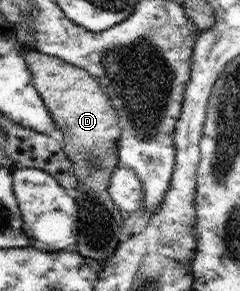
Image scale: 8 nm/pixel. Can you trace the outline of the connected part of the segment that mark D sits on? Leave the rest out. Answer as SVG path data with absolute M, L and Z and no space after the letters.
M36 49L26 54L33 84L64 138L63 150L73 163L77 177L78 241L74 249L82 257L105 261L116 251L126 214L114 203L109 194L109 179L118 167L118 144L121 129L118 114L111 99L104 93L89 72L60 58L46 55Z

